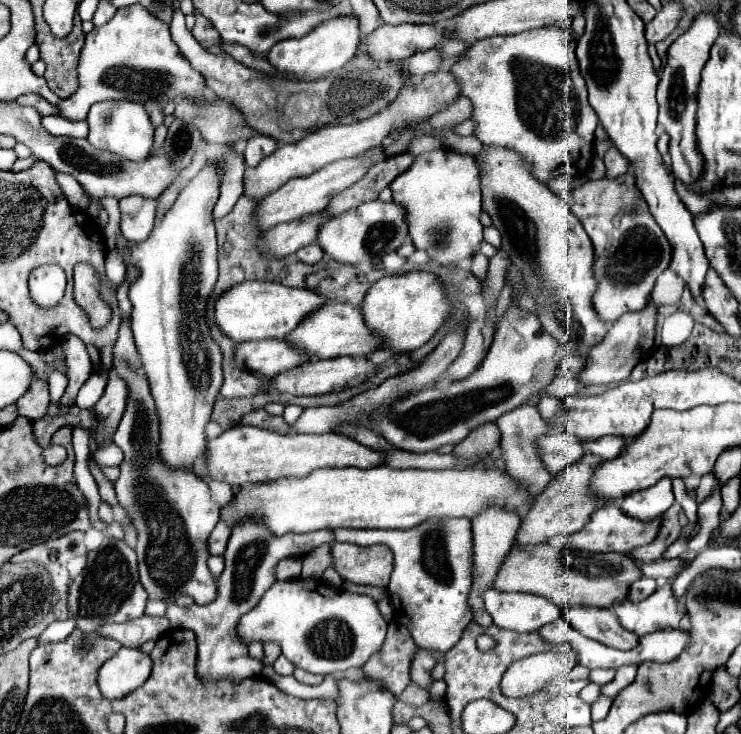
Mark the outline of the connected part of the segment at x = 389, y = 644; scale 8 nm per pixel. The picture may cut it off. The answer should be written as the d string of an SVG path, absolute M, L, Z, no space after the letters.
M389 623L387 639L381 651L377 651L377 655L371 655L363 671L367 677L381 681L391 693L401 695L403 689L411 683L409 667L417 649L419 647L413 643L407 627L399 623Z

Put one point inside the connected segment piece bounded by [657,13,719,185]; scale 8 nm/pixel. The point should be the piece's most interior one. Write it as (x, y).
(677, 94)

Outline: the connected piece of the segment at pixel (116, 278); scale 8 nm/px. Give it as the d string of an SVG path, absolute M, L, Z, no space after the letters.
M109 251L105 265L107 265L107 279L117 289L125 281L125 265L117 255L117 251Z

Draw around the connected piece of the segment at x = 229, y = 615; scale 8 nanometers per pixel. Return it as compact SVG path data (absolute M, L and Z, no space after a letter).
M249 519L249 523L241 523L241 527L233 527L227 551L225 551L225 569L219 577L219 593L217 599L209 605L189 605L189 607L179 607L175 601L167 601L167 619L171 621L173 629L191 629L197 635L197 675L199 679L209 679L209 681L219 681L219 679L229 679L233 683L241 683L247 677L253 675L261 675L261 661L251 659L247 653L247 645L237 637L235 627L241 619L243 613L247 613L249 609L253 609L253 605L259 603L261 595L273 585L275 581L275 567L281 559L285 557L277 557L277 535L273 535L261 521Z

